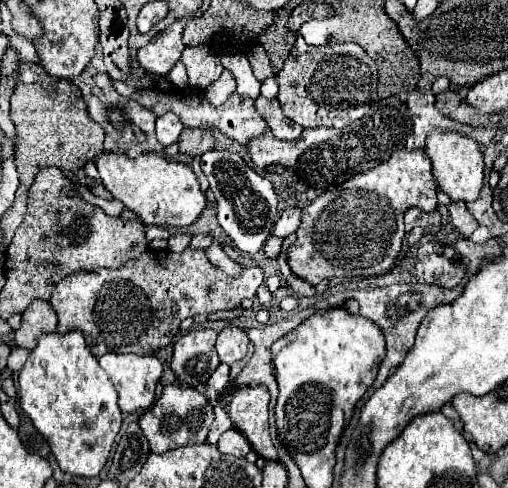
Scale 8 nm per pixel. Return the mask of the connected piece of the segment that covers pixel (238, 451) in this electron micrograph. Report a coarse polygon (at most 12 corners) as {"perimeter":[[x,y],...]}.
{"perimeter":[[238,429],[220,437],[218,449],[234,457],[246,457],[250,443]]}

